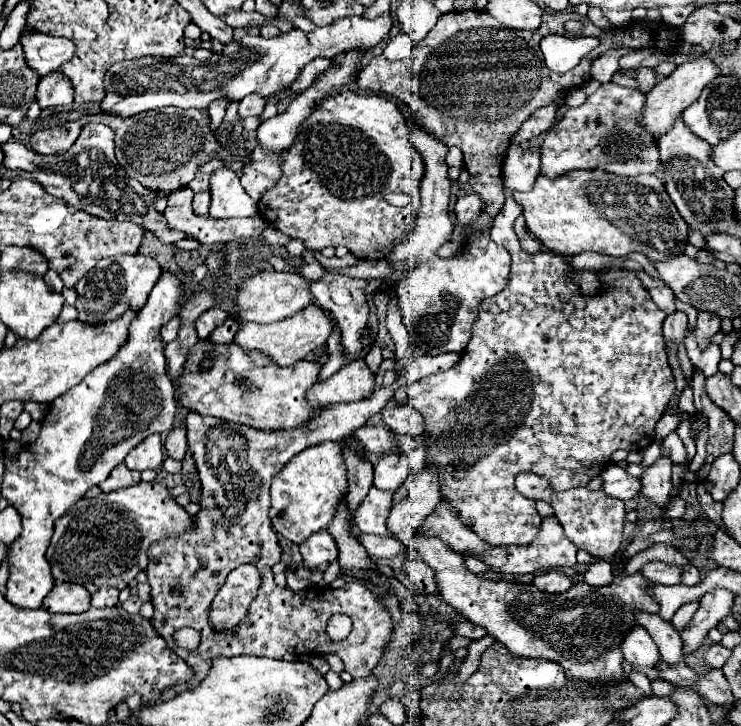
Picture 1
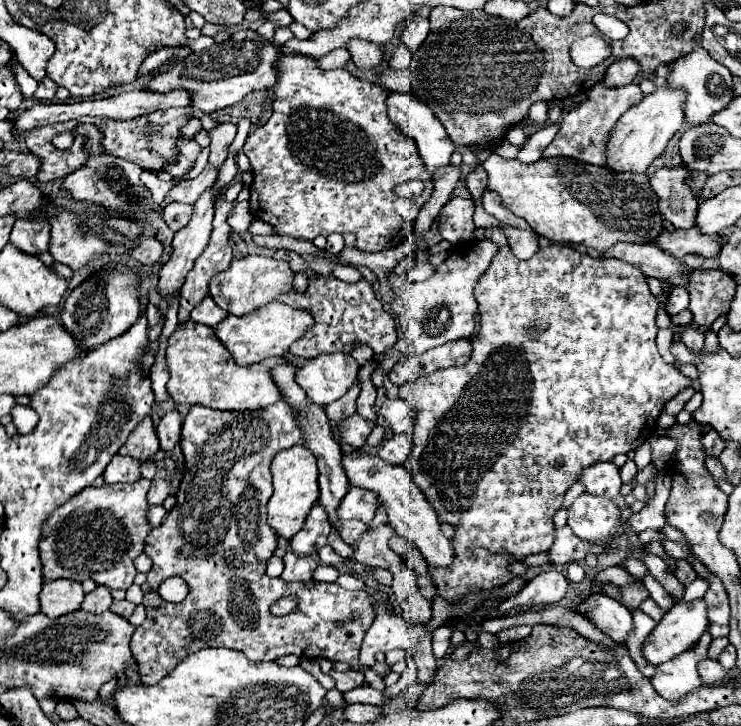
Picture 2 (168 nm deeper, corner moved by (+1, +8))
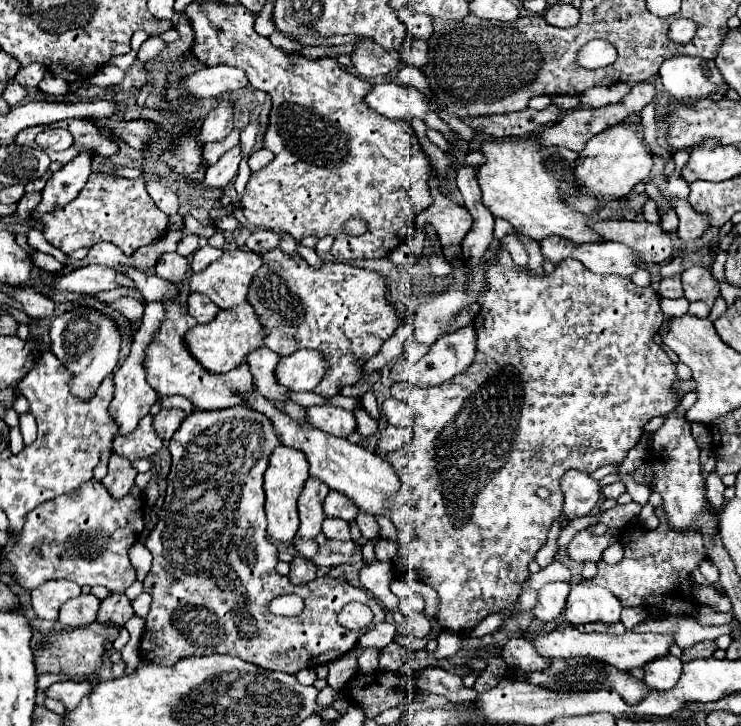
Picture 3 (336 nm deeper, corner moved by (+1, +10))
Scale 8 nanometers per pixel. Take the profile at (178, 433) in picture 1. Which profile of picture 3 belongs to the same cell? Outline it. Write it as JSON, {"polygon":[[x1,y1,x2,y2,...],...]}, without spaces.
{"polygon":[[161,408,161,412,153,418,153,428,159,434,159,438,167,444,171,440,171,436,175,434,175,430,181,426,183,420,185,420,185,412,183,410]]}

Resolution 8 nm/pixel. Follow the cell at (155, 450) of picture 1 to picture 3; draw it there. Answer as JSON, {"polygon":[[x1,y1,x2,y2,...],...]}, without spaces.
{"polygon":[[147,414,137,430,125,438,115,438,113,442,113,452,127,458,127,460,135,460,135,458,149,458,155,452,159,452,163,448,163,440,157,436,157,432,153,430,153,416]]}

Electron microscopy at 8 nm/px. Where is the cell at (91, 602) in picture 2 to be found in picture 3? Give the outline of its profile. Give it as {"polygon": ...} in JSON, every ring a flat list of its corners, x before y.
{"polygon":[[81,594,75,600,69,600,61,606,59,610,59,622,63,628,79,628,95,622,97,610,99,610,101,600,95,598,93,594]]}

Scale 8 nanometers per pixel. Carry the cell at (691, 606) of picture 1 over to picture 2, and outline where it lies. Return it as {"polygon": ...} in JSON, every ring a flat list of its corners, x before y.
{"polygon":[[697,578,695,582,691,582,691,584,685,588,683,602,691,602,691,600,697,600,697,598,703,598,703,596,705,596,705,592,707,592,707,588,709,588,707,580]]}

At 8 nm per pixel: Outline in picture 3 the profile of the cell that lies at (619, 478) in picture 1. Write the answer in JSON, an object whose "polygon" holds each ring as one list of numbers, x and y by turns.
{"polygon":[[567,470,561,478,563,490,563,516,567,520,587,516,601,498,601,486,589,474,579,470]]}

